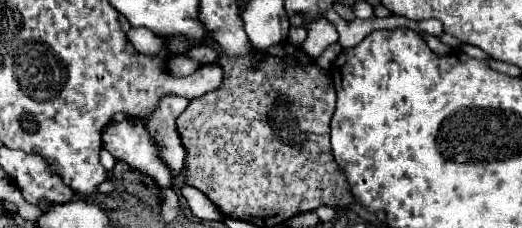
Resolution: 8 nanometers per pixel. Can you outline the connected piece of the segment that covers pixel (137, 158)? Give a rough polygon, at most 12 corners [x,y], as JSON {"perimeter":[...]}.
{"perimeter":[[139,118],[105,126],[103,148],[161,188],[175,176]]}

